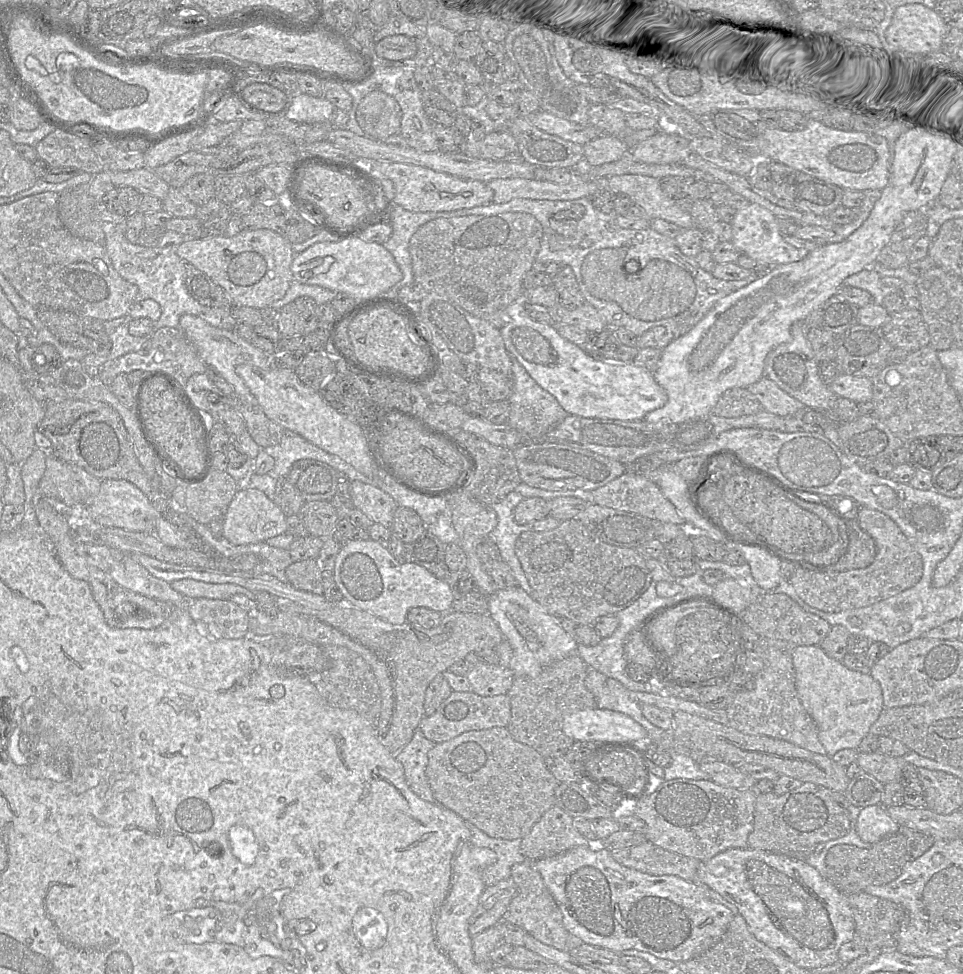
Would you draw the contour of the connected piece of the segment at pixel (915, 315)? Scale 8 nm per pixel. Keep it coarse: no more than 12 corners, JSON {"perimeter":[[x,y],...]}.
{"perimeter":[[919,310],[890,314],[881,328],[893,348],[930,345]]}

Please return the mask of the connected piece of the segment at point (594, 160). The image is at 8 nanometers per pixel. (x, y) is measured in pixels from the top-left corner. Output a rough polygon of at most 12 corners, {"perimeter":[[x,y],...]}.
{"perimeter":[[603,135],[583,145],[591,166],[619,161],[623,138]]}

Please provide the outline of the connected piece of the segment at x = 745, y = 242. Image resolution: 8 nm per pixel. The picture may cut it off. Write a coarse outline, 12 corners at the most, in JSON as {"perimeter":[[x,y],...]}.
{"perimeter":[[759,204],[737,210],[732,244],[767,265],[802,260],[777,217]]}

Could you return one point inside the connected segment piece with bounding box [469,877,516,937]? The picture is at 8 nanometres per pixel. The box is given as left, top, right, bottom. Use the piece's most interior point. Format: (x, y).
(494, 901)

